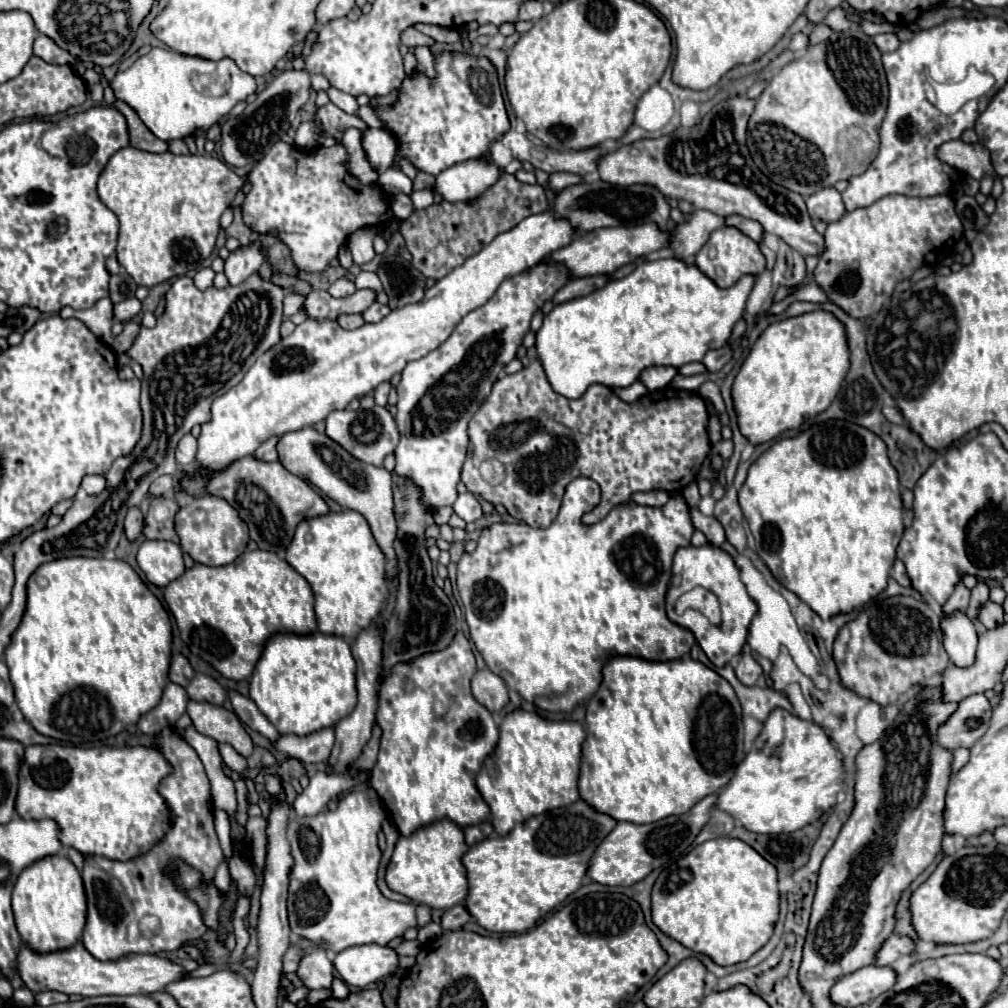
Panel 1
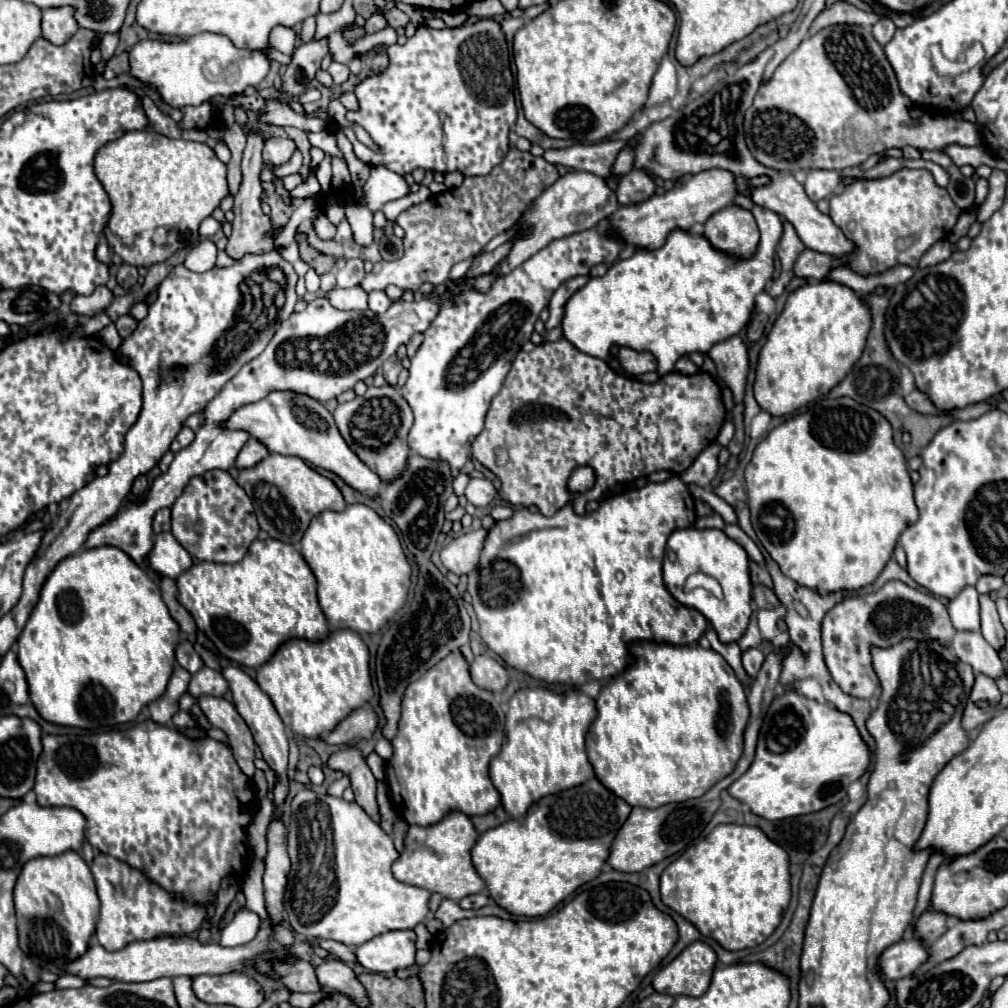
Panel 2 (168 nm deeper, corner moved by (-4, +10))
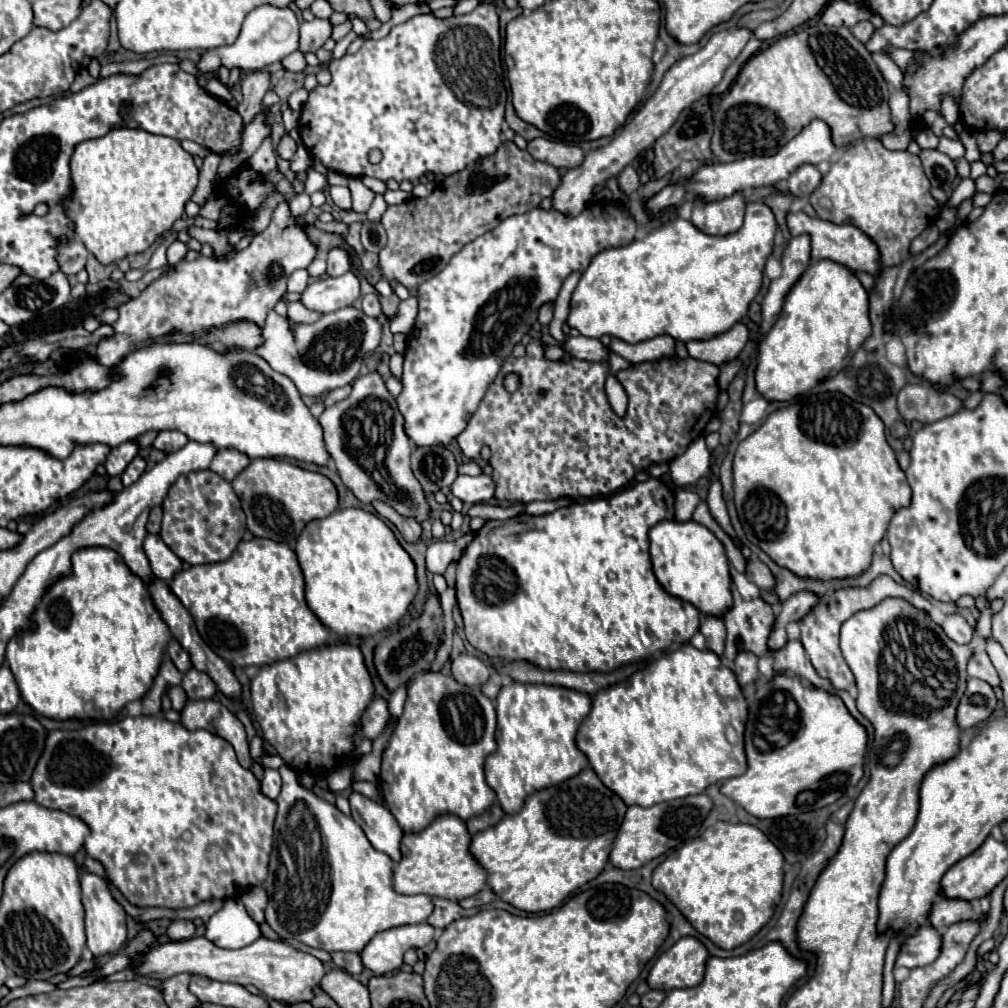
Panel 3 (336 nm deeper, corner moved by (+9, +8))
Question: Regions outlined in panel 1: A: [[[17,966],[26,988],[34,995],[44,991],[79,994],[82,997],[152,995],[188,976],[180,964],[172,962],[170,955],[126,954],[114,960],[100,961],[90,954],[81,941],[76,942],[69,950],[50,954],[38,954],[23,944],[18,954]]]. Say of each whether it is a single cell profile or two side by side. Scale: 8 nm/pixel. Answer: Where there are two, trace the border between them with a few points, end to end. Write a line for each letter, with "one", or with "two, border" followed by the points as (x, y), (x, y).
A: one

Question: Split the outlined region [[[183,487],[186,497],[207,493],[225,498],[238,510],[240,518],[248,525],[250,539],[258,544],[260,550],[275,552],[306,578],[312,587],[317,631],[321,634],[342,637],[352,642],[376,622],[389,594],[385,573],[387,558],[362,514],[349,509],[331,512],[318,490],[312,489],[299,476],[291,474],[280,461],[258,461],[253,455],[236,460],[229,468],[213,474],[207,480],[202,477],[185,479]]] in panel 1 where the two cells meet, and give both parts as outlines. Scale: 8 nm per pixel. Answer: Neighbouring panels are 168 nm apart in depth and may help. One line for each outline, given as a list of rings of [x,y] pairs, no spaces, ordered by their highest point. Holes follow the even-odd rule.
[[[253,455],[236,460],[229,468],[213,474],[207,480],[202,477],[185,479],[183,487],[186,497],[207,493],[225,498],[248,525],[250,539],[258,544],[258,548],[275,552],[283,559],[299,522],[331,512],[318,490],[312,489],[299,476],[291,474],[280,461],[258,461]]]
[[[343,509],[341,512],[329,512],[325,516],[299,522],[294,538],[286,549],[285,560],[304,576],[312,587],[317,631],[321,634],[342,637],[352,642],[376,622],[389,594],[388,577],[385,573],[387,558],[376,543],[370,525],[362,514],[355,510]]]

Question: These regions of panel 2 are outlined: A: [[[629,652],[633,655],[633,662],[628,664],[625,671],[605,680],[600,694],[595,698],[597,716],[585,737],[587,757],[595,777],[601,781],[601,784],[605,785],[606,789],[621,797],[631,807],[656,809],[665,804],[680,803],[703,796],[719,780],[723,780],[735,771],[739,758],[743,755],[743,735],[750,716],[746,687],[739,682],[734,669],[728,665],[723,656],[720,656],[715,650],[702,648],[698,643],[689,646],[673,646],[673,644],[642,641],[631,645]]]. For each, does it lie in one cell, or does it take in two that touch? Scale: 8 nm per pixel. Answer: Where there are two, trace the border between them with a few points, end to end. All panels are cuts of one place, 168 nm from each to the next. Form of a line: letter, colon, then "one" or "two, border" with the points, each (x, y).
A: one

